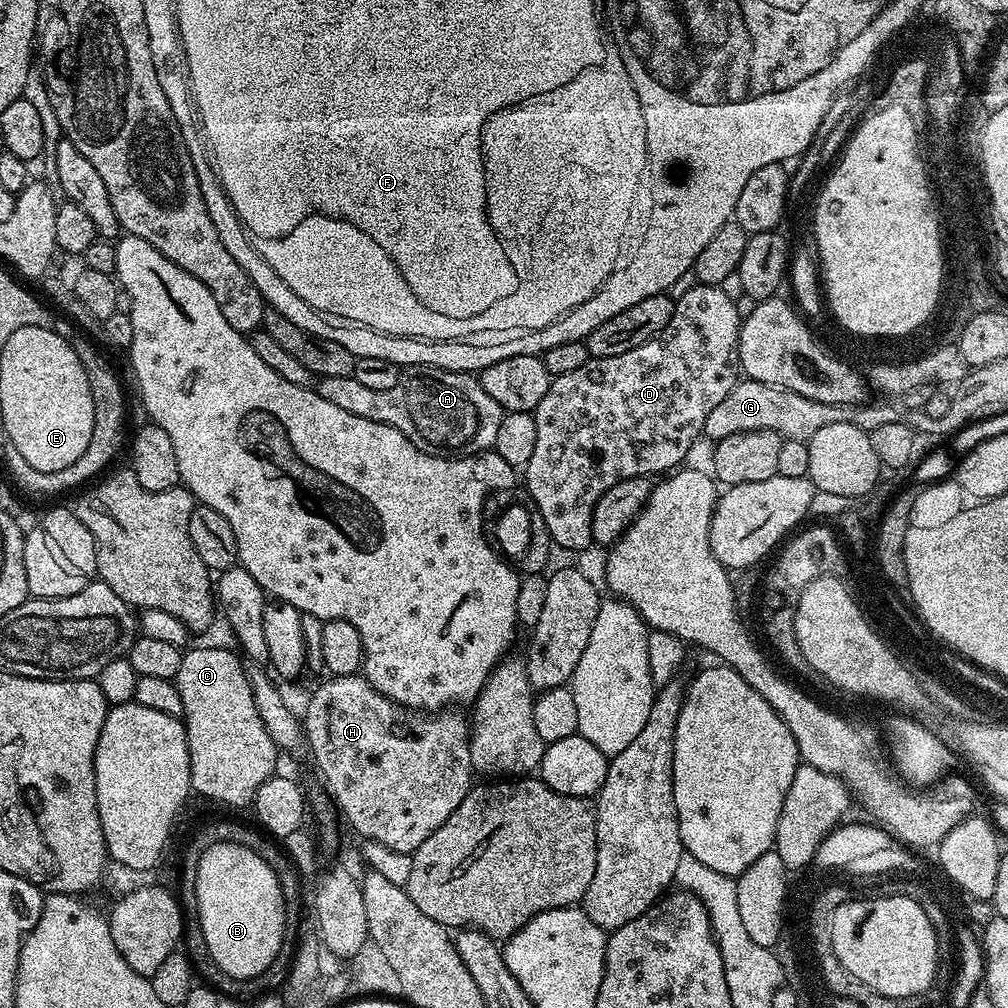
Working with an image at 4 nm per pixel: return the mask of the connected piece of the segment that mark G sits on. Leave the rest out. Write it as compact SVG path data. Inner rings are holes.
M740 378L730 394L726 394L726 398L722 398L722 402L718 402L714 410L710 410L710 418L706 418L703 435L709 436L709 441L715 442L750 430L774 430L785 440L809 441L814 434L818 434L818 430L822 430L822 426L849 424L870 433L878 430L878 426L883 426L885 422L898 422L902 419L901 413L896 412L892 404L871 404L814 402L814 398L802 398L802 394L794 394L776 384Z

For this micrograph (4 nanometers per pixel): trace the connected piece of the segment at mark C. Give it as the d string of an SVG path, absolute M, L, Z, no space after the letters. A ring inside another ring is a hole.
M191 648L184 652L175 679L178 694L182 694L191 791L232 808L249 807L255 801L258 786L277 771L276 743L266 734L262 718L258 718L245 661L228 648Z

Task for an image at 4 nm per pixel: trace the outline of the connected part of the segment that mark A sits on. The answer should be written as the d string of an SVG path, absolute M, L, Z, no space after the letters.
M405 368L390 390L370 390L352 375L342 378L319 377L318 391L326 402L334 402L358 418L382 422L398 430L418 450L431 456L474 456L489 451L498 438L505 411L482 390L479 379L471 372L451 372L437 368Z

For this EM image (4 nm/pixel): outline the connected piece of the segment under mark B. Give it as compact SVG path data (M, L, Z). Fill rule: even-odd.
M216 842L204 849L196 862L196 916L202 938L206 938L206 946L210 950L212 961L235 979L254 979L262 974L274 962L279 947L282 946L284 926L284 899L278 878L274 870L254 850L241 844Z

